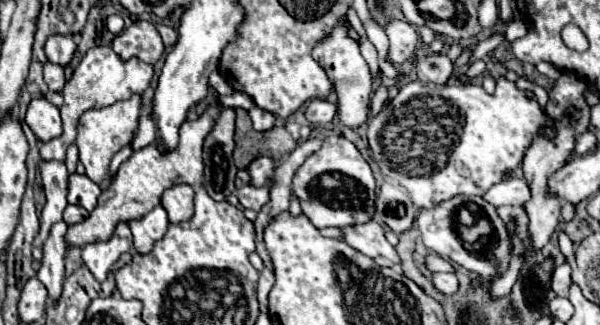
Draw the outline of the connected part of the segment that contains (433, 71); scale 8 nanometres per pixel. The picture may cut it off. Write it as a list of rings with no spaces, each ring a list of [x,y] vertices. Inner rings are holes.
[[[432,53],[432,55],[424,55],[416,59],[416,71],[418,71],[420,81],[442,85],[450,79],[454,65],[444,53],[438,53],[438,55]]]

